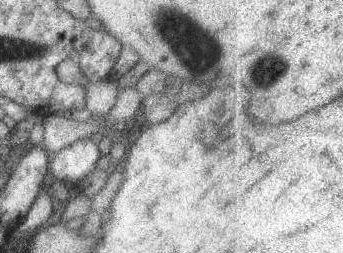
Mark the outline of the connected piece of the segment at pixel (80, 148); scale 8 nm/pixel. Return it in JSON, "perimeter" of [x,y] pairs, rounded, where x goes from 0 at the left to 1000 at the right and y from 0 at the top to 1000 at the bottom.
{"perimeter":[[[248,542],[149,609],[140,680],[160,708],[233,711],[236,719],[283,664],[289,625],[286,569],[259,542]]]}

